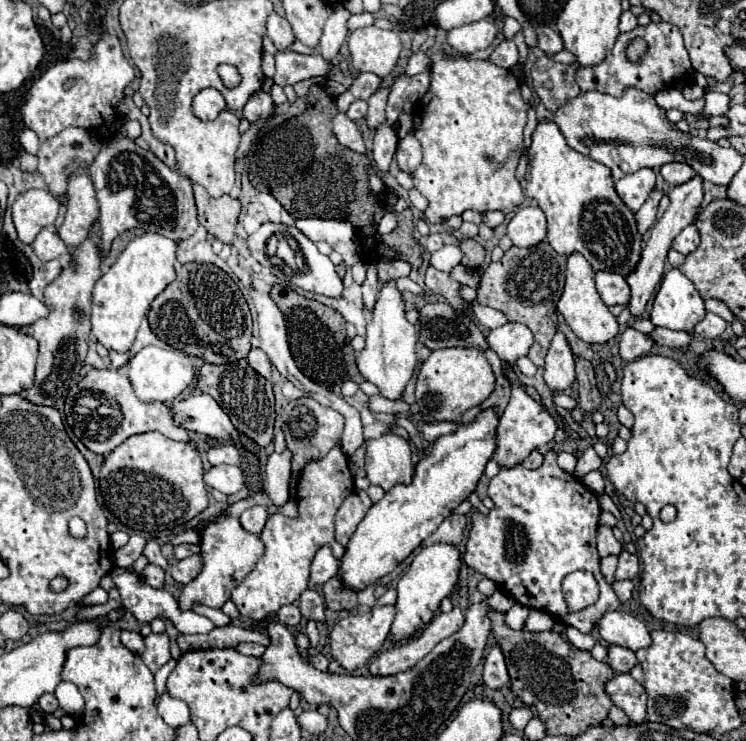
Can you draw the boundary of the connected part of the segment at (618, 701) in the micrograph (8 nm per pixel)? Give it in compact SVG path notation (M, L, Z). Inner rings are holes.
M617 674L605 686L613 704L619 706L633 724L643 724L647 720L647 694L645 688L633 680L631 674Z

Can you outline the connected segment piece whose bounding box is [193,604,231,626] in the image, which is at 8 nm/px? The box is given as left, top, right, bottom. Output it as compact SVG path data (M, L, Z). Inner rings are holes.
M195 604L193 610L195 610L197 614L201 614L201 616L207 616L215 626L227 626L227 624L231 622L231 618L225 616L221 610L209 608L209 606L205 606L205 604Z

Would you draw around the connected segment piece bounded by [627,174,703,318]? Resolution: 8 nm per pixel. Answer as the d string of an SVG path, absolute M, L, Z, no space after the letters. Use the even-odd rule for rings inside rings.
M695 174L689 182L673 186L667 196L669 196L669 208L663 214L663 218L657 220L655 226L651 228L651 238L647 240L647 244L645 244L645 248L641 252L641 260L639 260L635 272L627 276L627 284L631 288L631 300L627 302L627 308L629 308L629 312L631 312L633 318L639 318L643 314L643 310L647 306L647 300L651 298L657 282L661 280L663 270L665 270L665 258L667 258L667 252L671 250L671 244L673 244L675 236L685 226L689 226L689 224L695 222L695 218L699 214L699 206L703 202L703 178L699 174Z

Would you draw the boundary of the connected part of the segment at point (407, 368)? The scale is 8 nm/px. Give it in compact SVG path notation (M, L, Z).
M395 282L383 284L383 290L379 294L379 300L373 310L373 322L367 326L367 336L365 336L365 348L357 356L357 366L359 372L363 374L365 380L373 382L379 390L381 396L389 400L397 400L405 388L405 384L411 380L415 372L415 346L417 346L417 332L413 324L405 320L405 302L401 292L395 288Z

